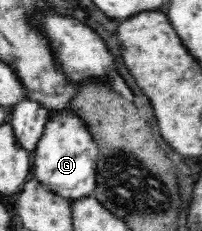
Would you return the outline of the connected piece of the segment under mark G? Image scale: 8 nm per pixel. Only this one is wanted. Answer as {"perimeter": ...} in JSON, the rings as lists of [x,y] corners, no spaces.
{"perimeter":[[[67,107],[51,115],[45,124],[43,135],[32,155],[31,176],[54,194],[73,202],[95,196],[98,152],[92,133],[81,118]]]}

